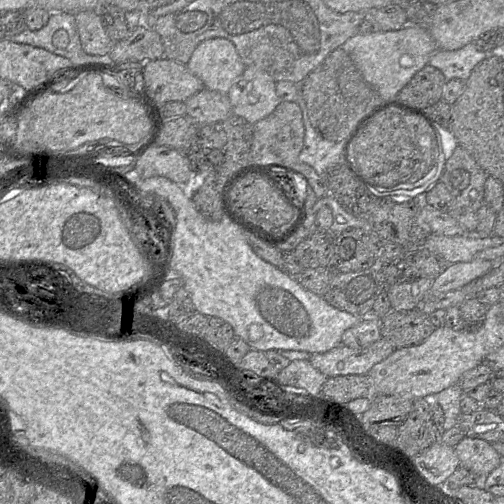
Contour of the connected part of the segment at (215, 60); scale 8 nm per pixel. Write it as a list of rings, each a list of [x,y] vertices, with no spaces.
[[[226,38],[201,42],[186,66],[203,82],[205,89],[221,93],[228,93],[246,68],[234,44]]]

